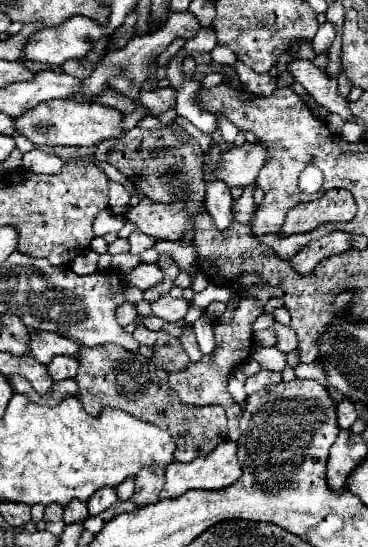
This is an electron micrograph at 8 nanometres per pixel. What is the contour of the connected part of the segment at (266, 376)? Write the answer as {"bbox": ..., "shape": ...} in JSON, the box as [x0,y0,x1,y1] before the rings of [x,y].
{"bbox":[246,370,282,396],"shape":[[[260,370],[258,374],[254,374],[254,376],[250,376],[250,378],[246,380],[246,394],[250,396],[250,394],[254,394],[254,392],[266,388],[266,386],[278,384],[278,382],[282,382],[282,374],[280,374],[280,372]]]}

